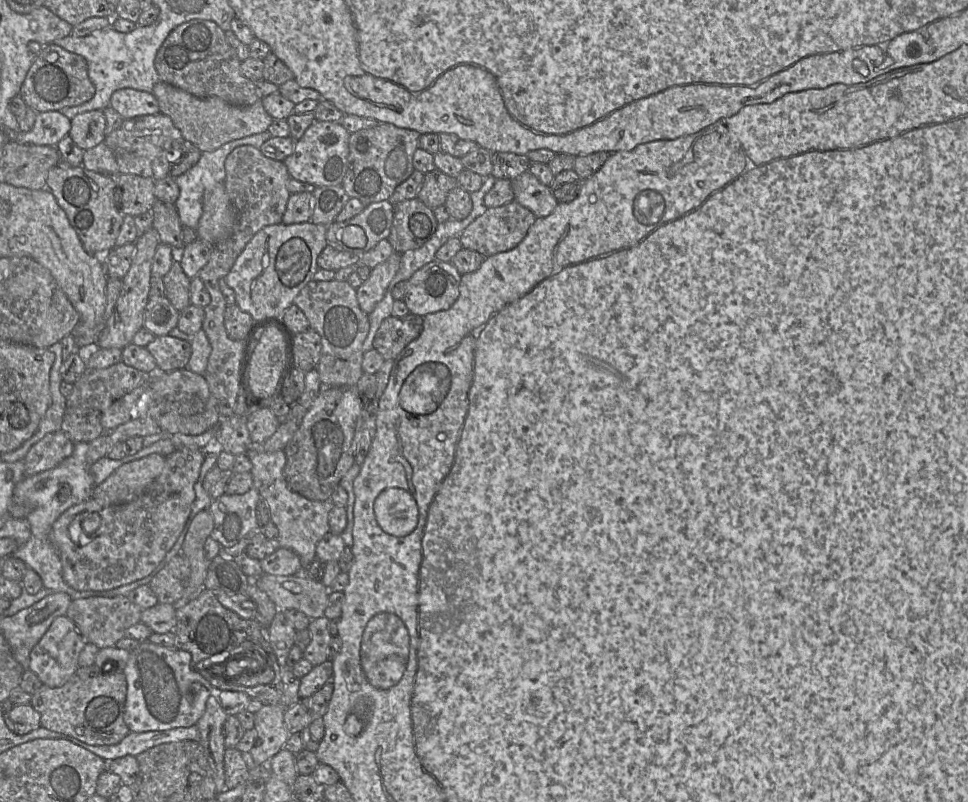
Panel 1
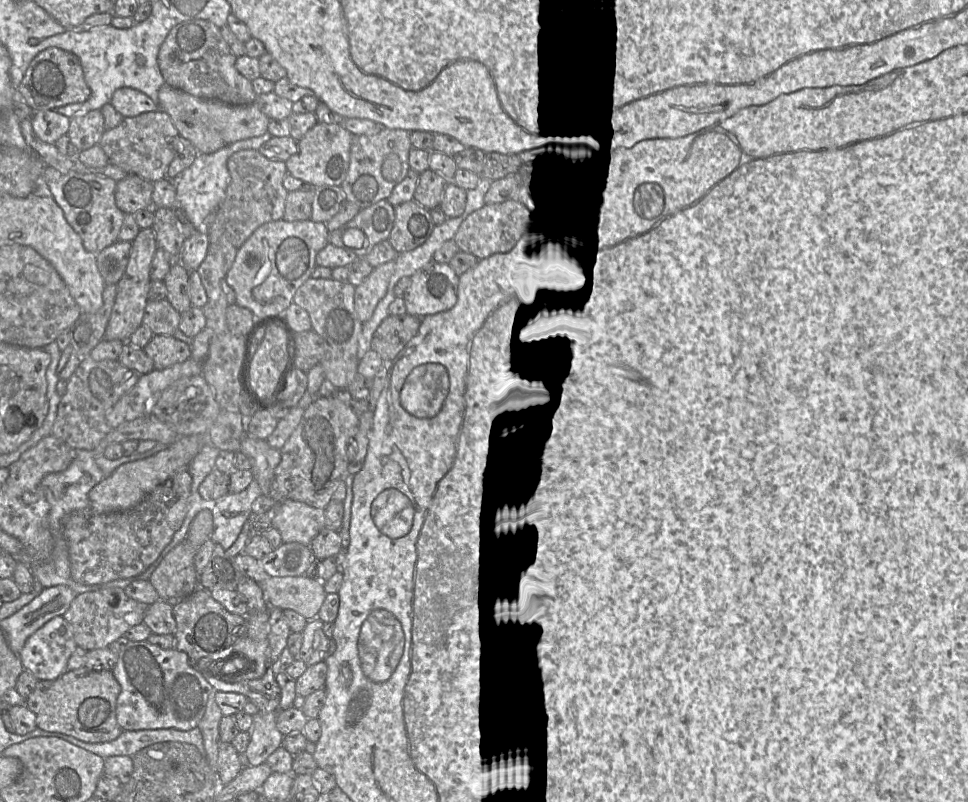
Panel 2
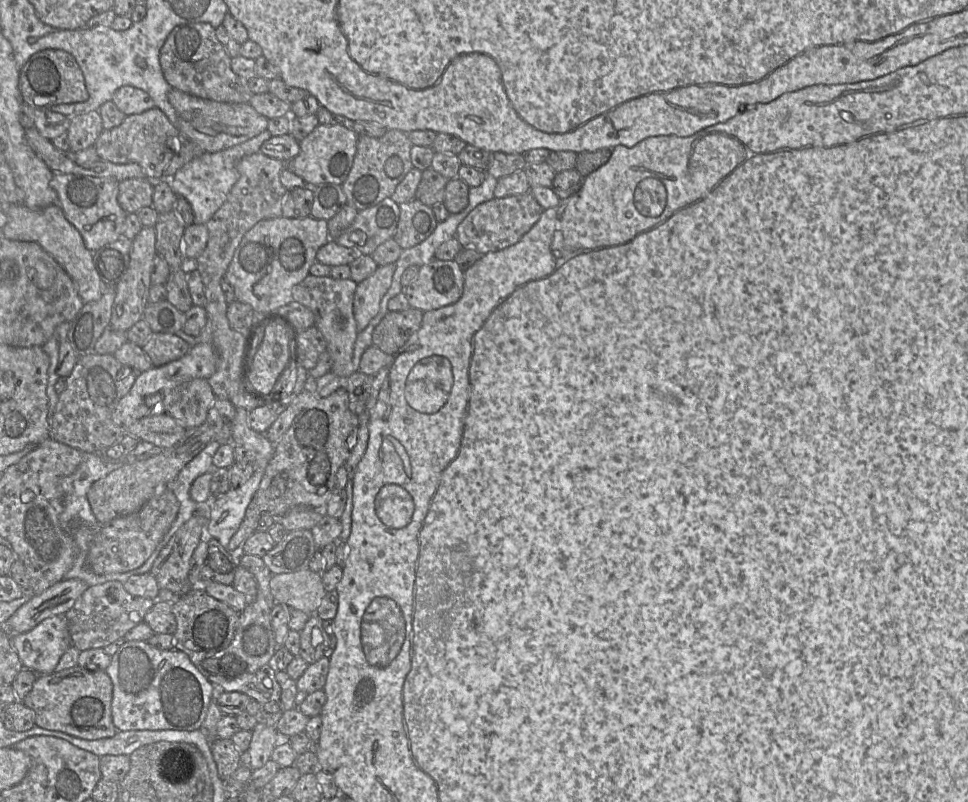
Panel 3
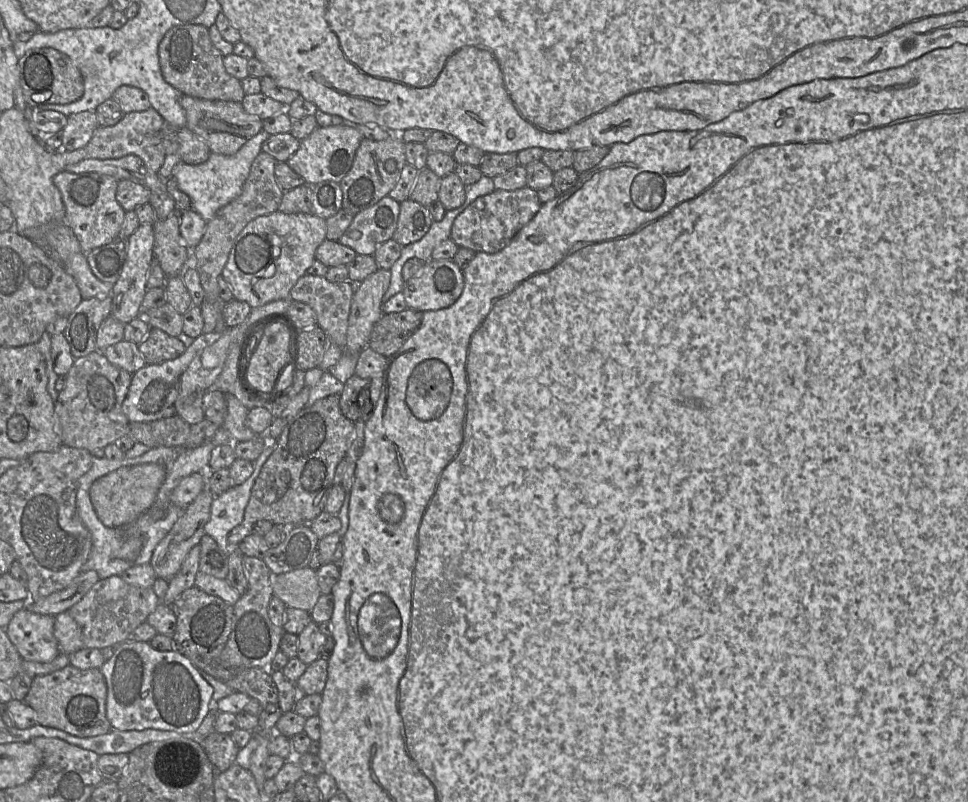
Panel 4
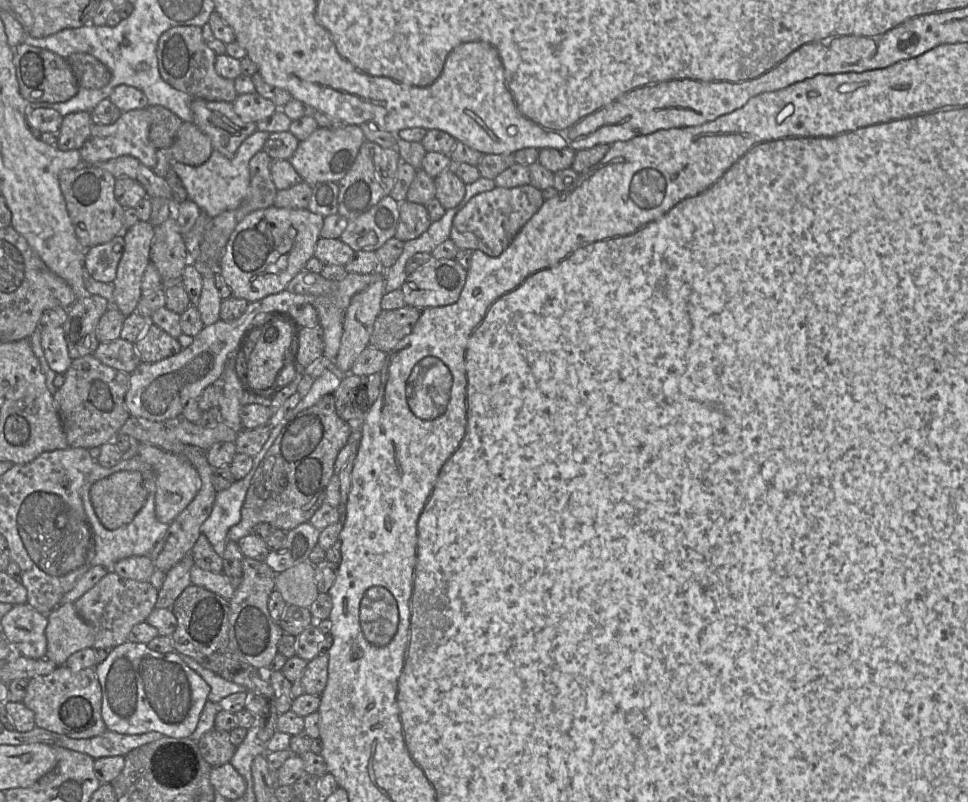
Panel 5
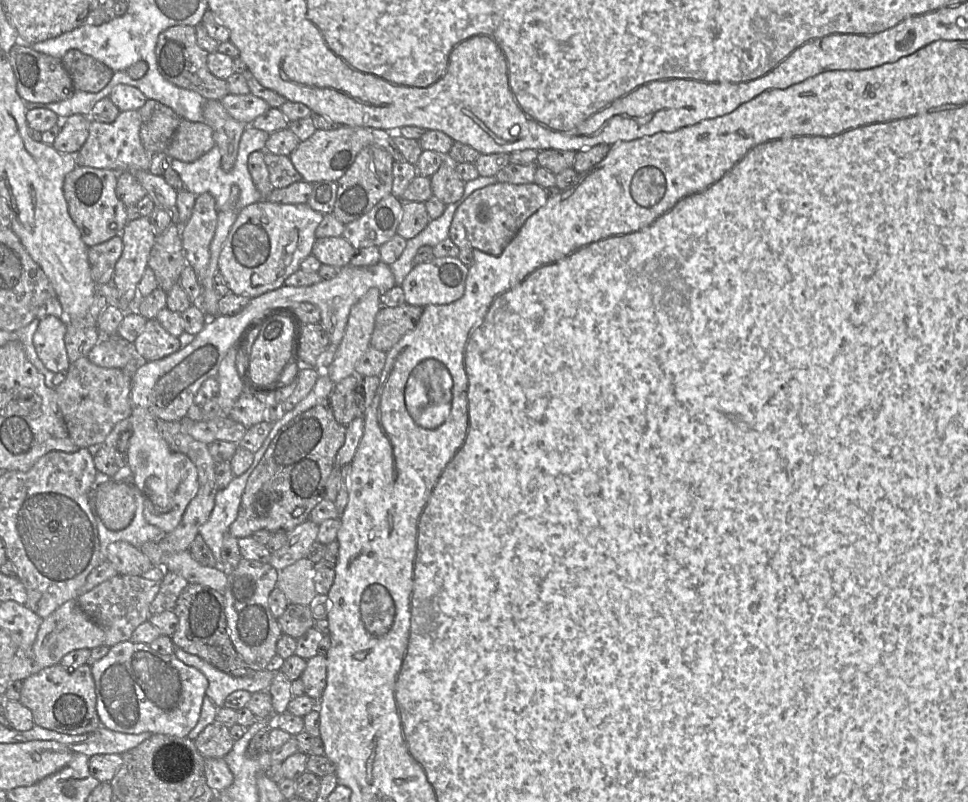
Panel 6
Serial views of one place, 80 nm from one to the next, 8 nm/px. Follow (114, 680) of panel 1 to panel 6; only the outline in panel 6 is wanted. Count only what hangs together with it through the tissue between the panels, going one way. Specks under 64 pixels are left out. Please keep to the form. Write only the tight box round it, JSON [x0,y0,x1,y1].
[19,663,101,735]

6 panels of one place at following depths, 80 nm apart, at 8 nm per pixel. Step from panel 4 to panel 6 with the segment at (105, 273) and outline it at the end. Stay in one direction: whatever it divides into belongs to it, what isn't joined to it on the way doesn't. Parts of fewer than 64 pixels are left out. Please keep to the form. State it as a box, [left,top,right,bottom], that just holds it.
[88,235,123,284]

